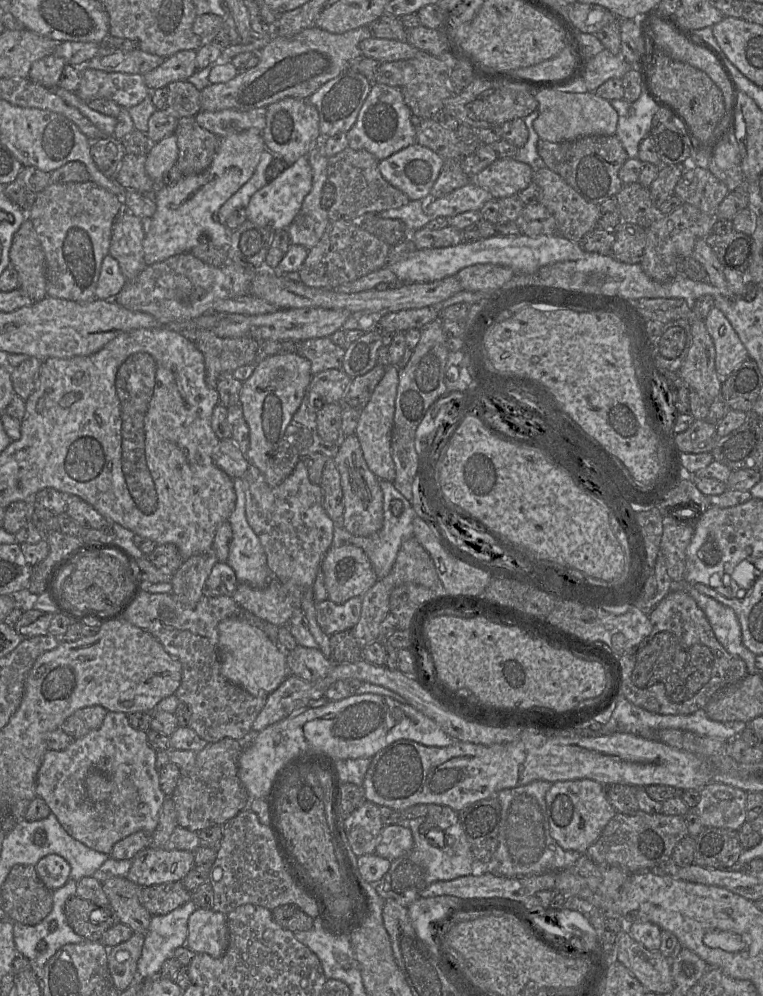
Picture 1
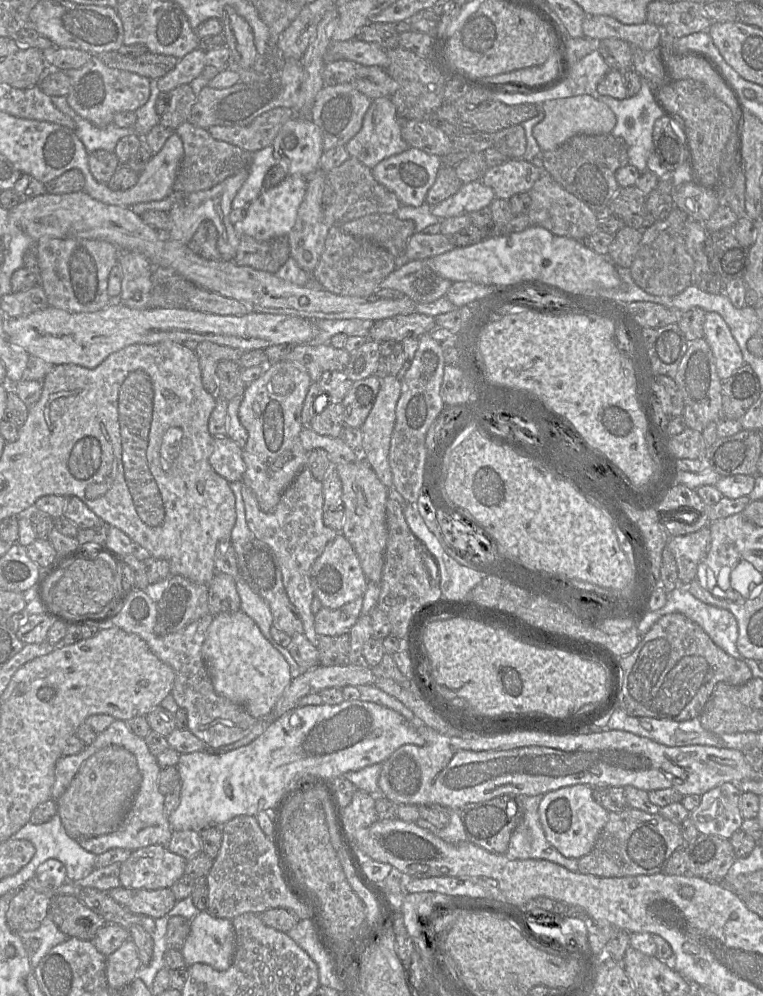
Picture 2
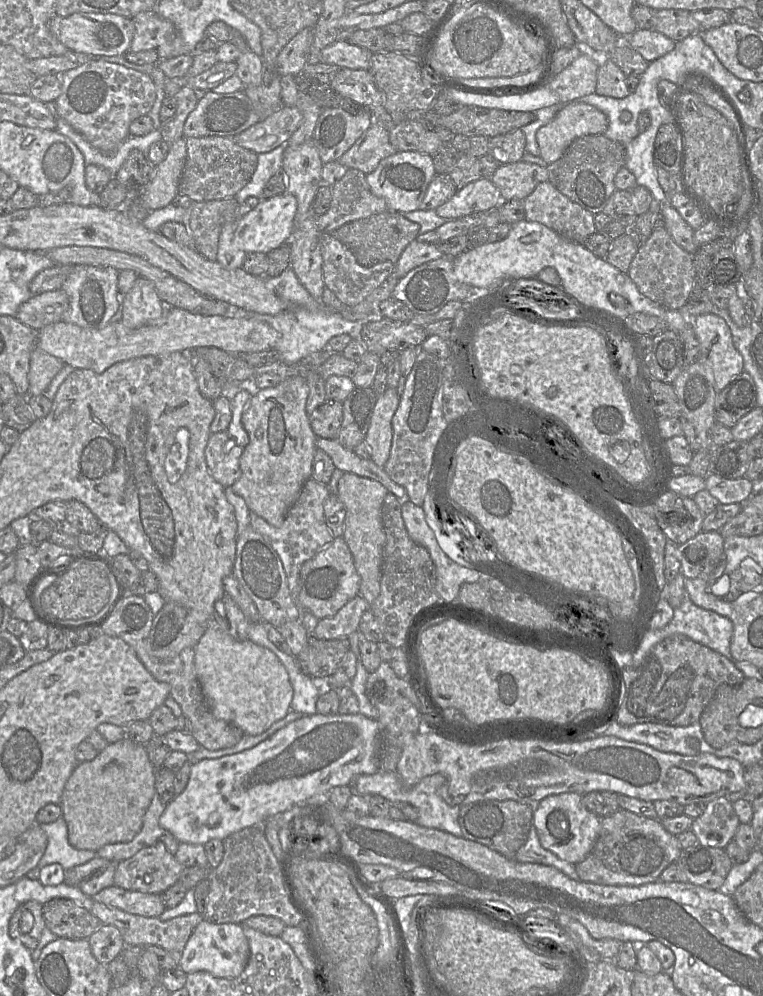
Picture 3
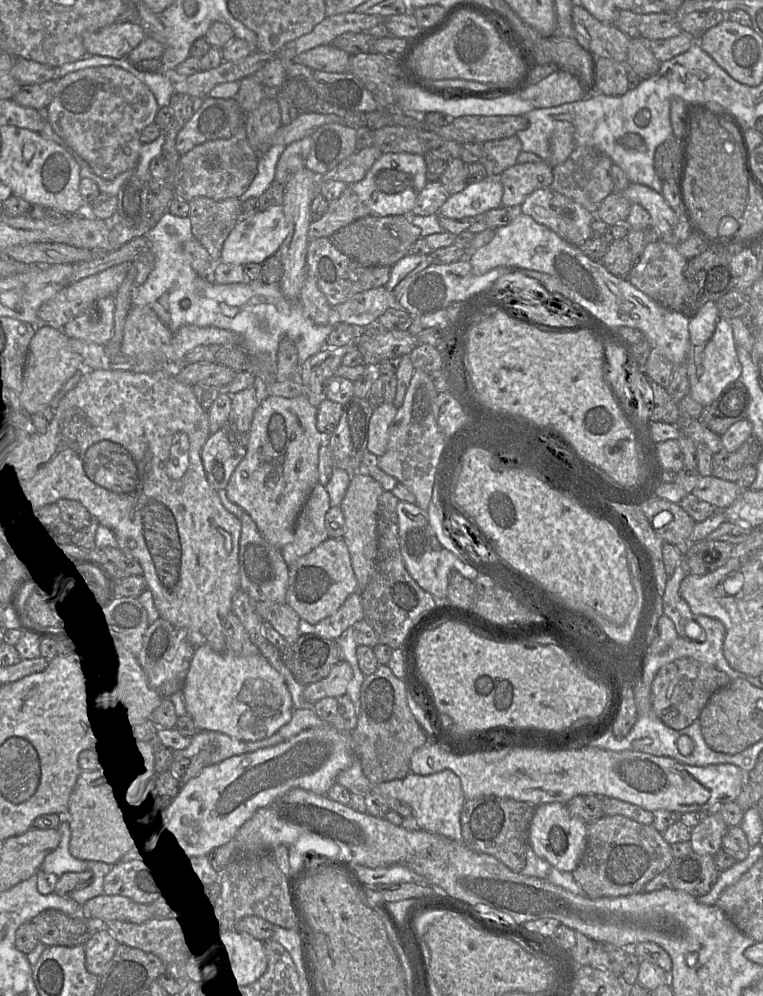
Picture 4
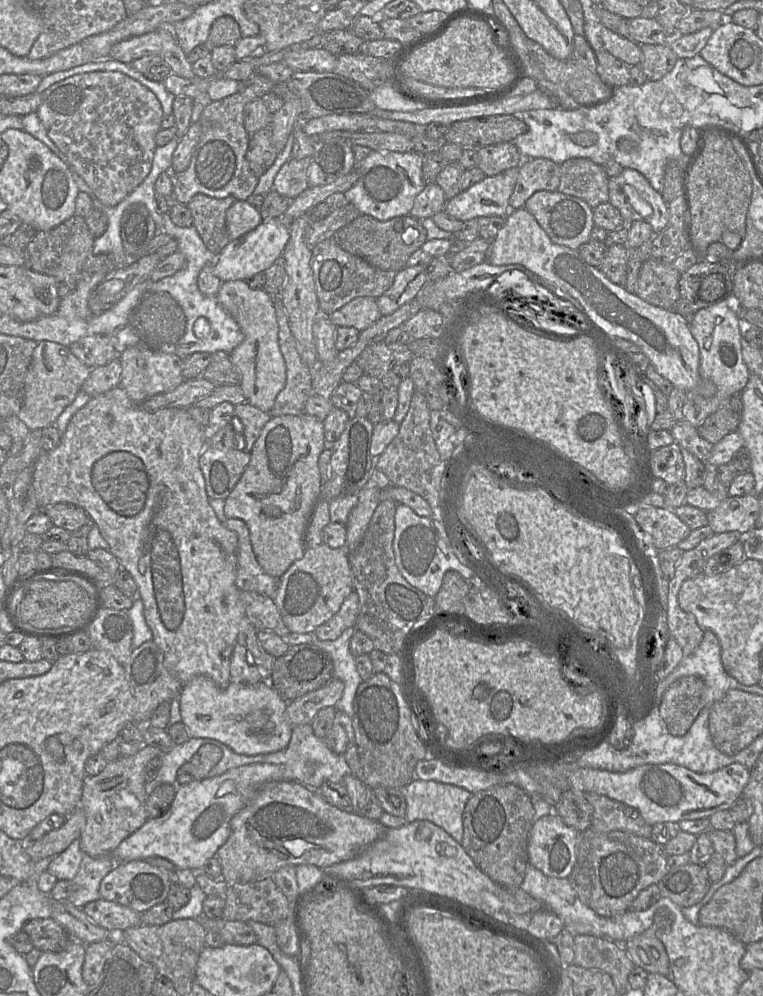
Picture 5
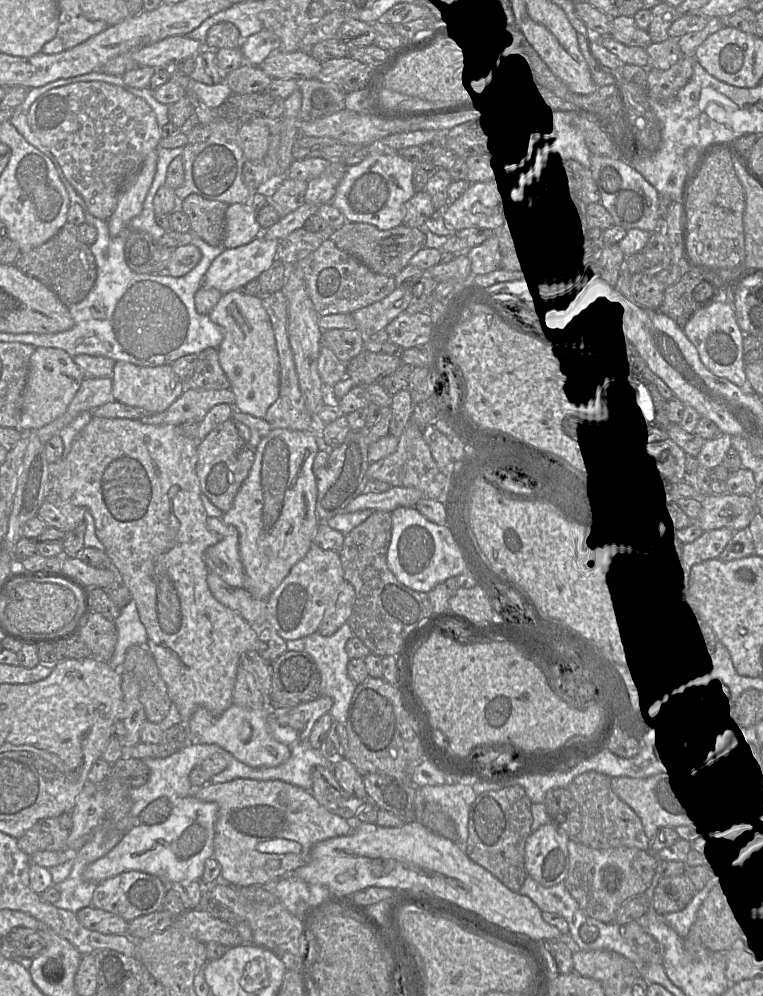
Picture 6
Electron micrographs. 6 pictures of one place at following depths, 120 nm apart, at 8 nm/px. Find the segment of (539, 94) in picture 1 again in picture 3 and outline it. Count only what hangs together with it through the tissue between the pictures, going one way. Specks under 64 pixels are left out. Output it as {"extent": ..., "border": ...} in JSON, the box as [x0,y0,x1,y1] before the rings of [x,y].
{"extent":[536,101,607,164],"border":[[[572,101],[536,132],[540,157],[546,164],[557,161],[578,137],[604,134],[607,116],[590,104]]]}

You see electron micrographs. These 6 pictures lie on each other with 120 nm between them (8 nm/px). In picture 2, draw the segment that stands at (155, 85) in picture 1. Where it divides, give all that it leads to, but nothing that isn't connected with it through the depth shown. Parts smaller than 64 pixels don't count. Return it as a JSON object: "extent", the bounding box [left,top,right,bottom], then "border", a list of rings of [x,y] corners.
{"extent":[157,48,205,92],"border":[[[196,48],[189,52],[179,59],[170,72],[157,79],[160,92],[171,92],[182,84],[190,84],[191,81],[201,75],[205,66],[205,51]]]}

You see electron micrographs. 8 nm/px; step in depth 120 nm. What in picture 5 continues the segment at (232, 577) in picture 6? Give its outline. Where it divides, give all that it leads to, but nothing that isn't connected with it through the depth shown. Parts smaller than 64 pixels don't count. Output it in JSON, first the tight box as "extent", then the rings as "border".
{"extent":[223,518,280,597],"border":[[[227,518],[223,525],[234,531],[238,537],[238,566],[236,585],[243,591],[257,592],[274,597],[280,578],[267,574],[257,561],[250,540],[250,532],[246,523],[237,518]]]}

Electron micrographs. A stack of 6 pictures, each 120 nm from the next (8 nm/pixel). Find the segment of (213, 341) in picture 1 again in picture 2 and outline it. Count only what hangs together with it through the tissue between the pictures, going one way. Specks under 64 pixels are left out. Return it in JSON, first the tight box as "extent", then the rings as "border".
{"extent":[195,341,243,395],"border":[[[209,341],[199,342],[195,353],[198,357],[202,384],[205,390],[213,395],[218,391],[218,378],[216,368],[220,361],[238,361],[243,354],[242,351]]]}

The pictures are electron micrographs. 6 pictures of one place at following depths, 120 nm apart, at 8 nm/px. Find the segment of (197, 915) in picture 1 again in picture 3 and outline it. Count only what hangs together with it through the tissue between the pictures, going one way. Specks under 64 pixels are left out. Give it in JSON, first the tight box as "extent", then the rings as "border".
{"extent":[179,919,249,978],"border":[[[203,919],[185,945],[179,968],[186,974],[205,971],[218,978],[236,978],[245,969],[249,956],[249,943],[240,924],[214,924]]]}

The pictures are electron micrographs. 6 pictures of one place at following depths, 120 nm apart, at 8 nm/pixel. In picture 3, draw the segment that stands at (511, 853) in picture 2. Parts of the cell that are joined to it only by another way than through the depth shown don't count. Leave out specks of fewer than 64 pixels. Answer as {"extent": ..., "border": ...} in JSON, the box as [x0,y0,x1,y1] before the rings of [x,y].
{"extent":[514,824,580,880],"border":[[[533,824],[530,828],[527,841],[517,851],[514,859],[520,863],[535,863],[552,866],[572,880],[580,880],[575,869],[575,864],[561,860],[551,851],[546,850],[541,846],[537,831]]]}

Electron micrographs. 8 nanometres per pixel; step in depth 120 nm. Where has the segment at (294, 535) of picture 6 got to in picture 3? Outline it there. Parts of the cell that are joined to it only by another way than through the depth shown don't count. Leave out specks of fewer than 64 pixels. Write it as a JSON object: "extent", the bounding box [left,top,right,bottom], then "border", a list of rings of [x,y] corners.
{"extent":[231,375,317,527],"border":[[[303,375],[291,376],[278,385],[253,391],[252,397],[242,414],[242,424],[249,435],[249,443],[240,457],[241,476],[231,486],[241,496],[250,511],[265,519],[274,527],[280,527],[289,508],[297,501],[305,482],[311,478],[312,465],[317,450],[310,417],[306,412],[309,386]]]}

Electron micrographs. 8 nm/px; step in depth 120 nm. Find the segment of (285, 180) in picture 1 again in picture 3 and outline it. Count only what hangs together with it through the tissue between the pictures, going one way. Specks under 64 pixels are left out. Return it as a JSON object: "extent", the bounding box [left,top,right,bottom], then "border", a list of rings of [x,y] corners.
{"extent":[234,193,297,254],"border":[[[289,193],[261,200],[248,214],[238,219],[234,231],[234,245],[245,253],[268,254],[271,250],[288,244],[294,230],[296,212],[297,200]]]}

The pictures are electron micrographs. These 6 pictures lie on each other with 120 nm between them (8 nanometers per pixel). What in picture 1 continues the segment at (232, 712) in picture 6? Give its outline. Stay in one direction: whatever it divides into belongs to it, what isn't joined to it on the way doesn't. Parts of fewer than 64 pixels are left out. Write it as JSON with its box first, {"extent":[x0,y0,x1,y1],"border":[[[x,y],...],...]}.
{"extent":[218,618,290,696],"border":[[[227,618],[218,625],[218,655],[222,675],[253,696],[268,696],[290,675],[286,653],[259,628],[237,618]]]}

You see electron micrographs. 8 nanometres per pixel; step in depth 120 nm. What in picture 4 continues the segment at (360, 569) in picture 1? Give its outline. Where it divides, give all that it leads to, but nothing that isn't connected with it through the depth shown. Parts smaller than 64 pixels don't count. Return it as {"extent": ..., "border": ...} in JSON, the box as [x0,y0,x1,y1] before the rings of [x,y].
{"extent":[286,538,359,625],"border":[[[328,538],[308,554],[289,565],[286,604],[306,622],[316,625],[321,620],[332,616],[345,600],[359,591],[354,574],[349,550],[342,538]]]}

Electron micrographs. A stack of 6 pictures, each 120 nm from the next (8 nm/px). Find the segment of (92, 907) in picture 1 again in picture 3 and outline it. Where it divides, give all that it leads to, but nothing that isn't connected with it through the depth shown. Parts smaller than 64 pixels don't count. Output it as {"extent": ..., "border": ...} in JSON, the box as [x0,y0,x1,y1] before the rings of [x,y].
{"extent":[43,898,103,939],"border":[[[54,898],[43,905],[46,927],[58,938],[88,939],[103,924],[86,908],[70,899]]]}

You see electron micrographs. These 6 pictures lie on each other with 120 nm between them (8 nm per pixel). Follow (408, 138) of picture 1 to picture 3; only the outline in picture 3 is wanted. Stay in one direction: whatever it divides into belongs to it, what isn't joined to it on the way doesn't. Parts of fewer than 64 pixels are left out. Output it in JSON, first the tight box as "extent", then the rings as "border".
{"extent":[338,113,397,175],"border":[[[372,113],[370,127],[356,140],[351,148],[339,158],[338,162],[348,169],[354,168],[367,175],[377,168],[382,159],[396,152],[397,150],[390,143],[389,131],[376,122],[376,113]]]}

